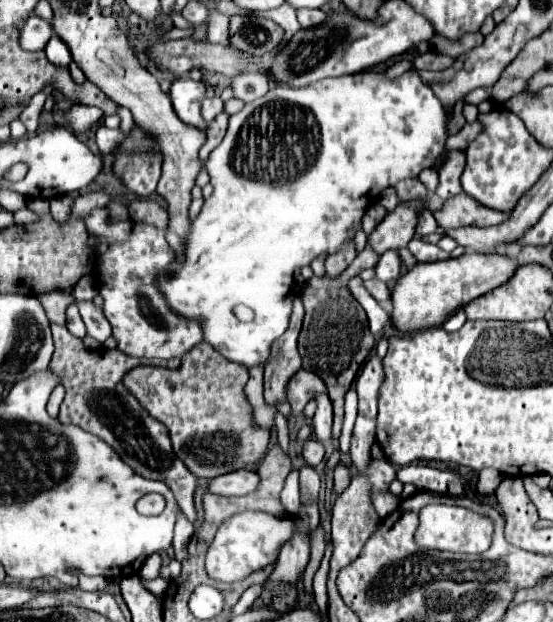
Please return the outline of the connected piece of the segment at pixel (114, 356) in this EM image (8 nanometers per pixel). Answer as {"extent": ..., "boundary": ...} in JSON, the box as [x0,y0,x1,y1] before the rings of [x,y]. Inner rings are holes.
{"extent":[49,323,197,523],"boundary":[[[51,323],[51,331],[55,341],[55,353],[49,367],[57,371],[57,375],[63,381],[61,385],[67,389],[65,399],[61,403],[59,419],[63,423],[69,421],[73,425],[79,425],[85,431],[101,437],[141,477],[165,481],[169,489],[173,489],[185,517],[191,523],[195,523],[197,511],[193,505],[193,495],[197,489],[197,477],[189,469],[185,469],[181,461],[177,461],[165,425],[153,419],[149,411],[145,411],[139,405],[137,397],[133,397],[133,393],[123,385],[123,377],[133,367],[149,365],[149,361],[137,361],[135,357],[125,357],[119,353],[119,349],[99,347],[95,351],[89,351],[83,347],[83,341],[73,337],[63,325]]]}

